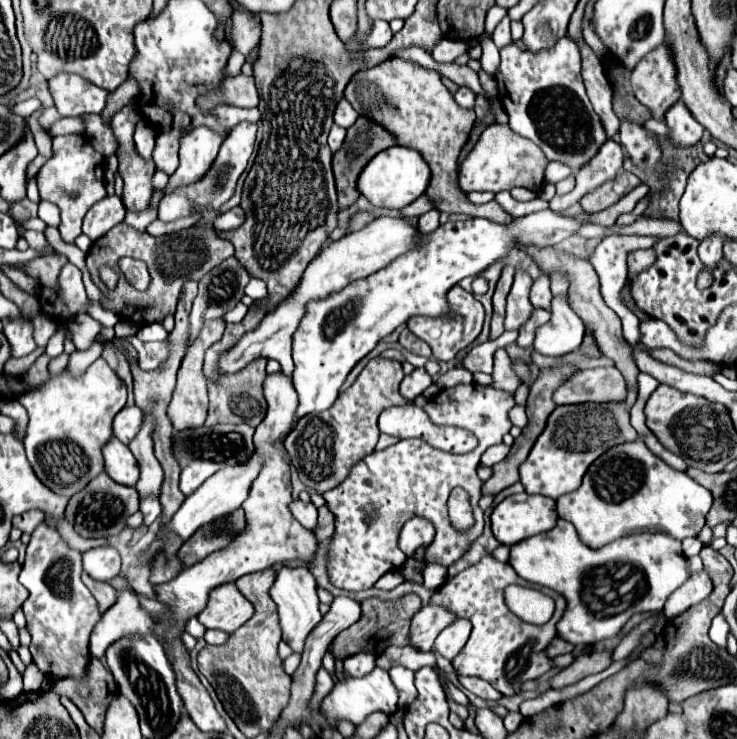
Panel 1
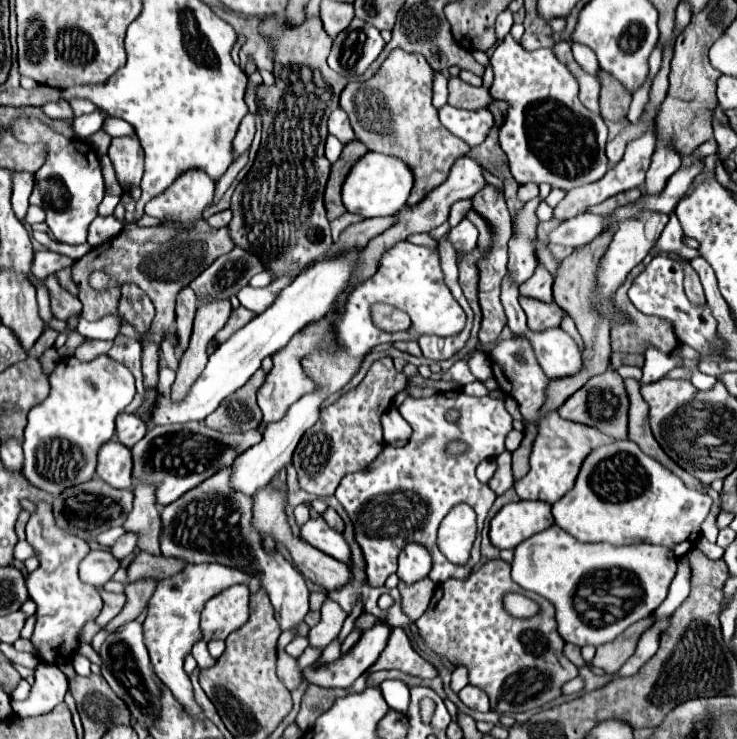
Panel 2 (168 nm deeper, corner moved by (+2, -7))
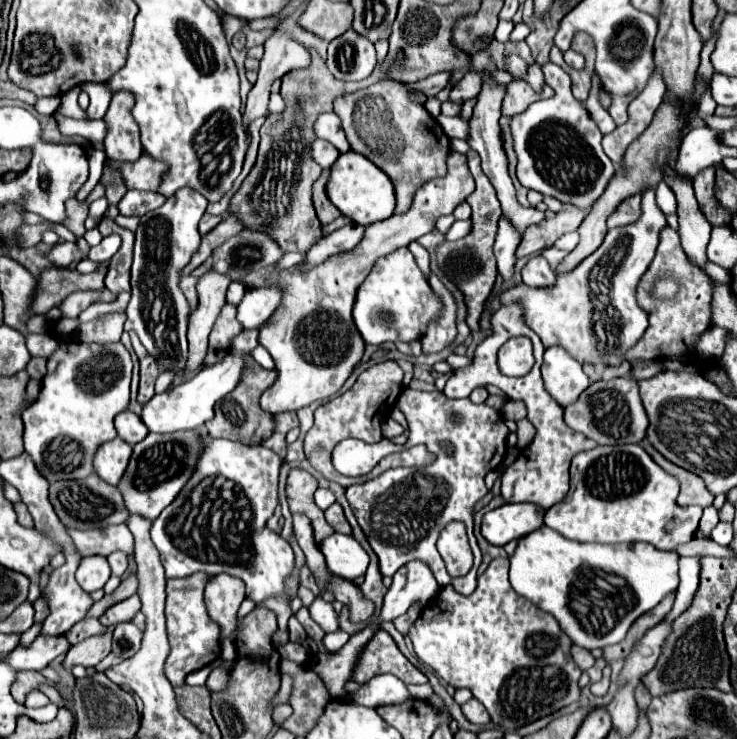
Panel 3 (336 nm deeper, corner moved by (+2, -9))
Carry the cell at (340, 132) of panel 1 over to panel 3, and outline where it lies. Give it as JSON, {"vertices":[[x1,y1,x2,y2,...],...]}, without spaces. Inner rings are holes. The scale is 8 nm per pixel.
{"vertices":[[316,139,316,141,312,143,312,157,314,157,314,161,316,161,320,167,324,167,324,169,332,167,334,161,338,159,338,155,340,155,338,149,336,149,332,143,324,141,324,139]]}

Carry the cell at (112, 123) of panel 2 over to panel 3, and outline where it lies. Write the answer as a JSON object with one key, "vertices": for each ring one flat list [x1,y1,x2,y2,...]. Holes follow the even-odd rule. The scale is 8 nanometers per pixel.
{"vertices":[[58,115,58,121,60,121,60,129,64,129,64,133,70,133,70,135,82,135,86,137,88,141,92,143,102,143,106,133,108,133,108,125,104,119,100,121,90,121,90,119,80,119,80,121,74,121,74,119,68,119,68,117,62,117]]}

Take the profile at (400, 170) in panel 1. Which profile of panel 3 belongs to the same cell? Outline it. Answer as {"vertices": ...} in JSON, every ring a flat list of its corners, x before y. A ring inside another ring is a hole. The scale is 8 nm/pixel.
{"vertices":[[348,151,336,159,336,163,332,165,330,181,326,185,326,193,330,201,340,209,340,213,350,217,358,225,372,225,376,221,384,221,390,215,394,215,396,207,394,183,378,165,374,165,370,159,354,151]]}

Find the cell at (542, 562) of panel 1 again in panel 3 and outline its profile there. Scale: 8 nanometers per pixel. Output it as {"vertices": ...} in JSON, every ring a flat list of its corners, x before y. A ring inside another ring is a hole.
{"vertices":[[544,525,518,541,514,555,510,557,510,583,516,593,530,599,540,609,550,611,560,623,560,629,572,639,574,645,580,645,584,649,596,649,620,643,626,637,630,625,640,615,654,609,668,593,676,591,678,553,660,551,648,543,578,543,562,537,560,533]]}

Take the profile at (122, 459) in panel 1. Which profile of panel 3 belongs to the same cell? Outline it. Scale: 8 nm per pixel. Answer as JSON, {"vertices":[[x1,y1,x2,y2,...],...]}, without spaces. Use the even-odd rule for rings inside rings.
{"vertices":[[120,437,104,443,96,457,94,457,94,471,100,479,108,481,110,485,118,485,124,469,128,467,128,459,132,455,132,445,122,441]]}

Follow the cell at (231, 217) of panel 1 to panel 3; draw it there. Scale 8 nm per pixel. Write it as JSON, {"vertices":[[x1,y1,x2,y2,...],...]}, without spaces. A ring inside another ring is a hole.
{"vertices":[[206,213,206,215,200,219,200,227,198,227,198,229,200,229,200,235,206,235,208,231,212,231,220,221,222,221,222,215,208,215,208,213]]}

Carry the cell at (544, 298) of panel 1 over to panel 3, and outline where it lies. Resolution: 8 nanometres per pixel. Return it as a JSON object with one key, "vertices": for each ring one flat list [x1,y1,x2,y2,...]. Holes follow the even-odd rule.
{"vertices":[[534,257,524,265,522,281,528,287,552,287,556,283,556,275,544,257]]}

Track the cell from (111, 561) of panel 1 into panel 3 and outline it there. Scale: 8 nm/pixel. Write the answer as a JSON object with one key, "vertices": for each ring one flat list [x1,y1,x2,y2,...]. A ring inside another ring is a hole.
{"vertices":[[92,555,92,557,84,557,78,571,76,571,76,581,80,583,80,587,88,593,102,589,104,583,110,579,110,565,106,561,106,557,100,555]]}

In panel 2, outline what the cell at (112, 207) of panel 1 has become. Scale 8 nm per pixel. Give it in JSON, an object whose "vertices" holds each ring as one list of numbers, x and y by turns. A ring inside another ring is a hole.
{"vertices":[[112,215,110,217,96,217,88,229,88,243,92,247,98,247,100,243,106,243,108,239,116,237,122,231,122,227,124,227,124,223,114,219]]}

